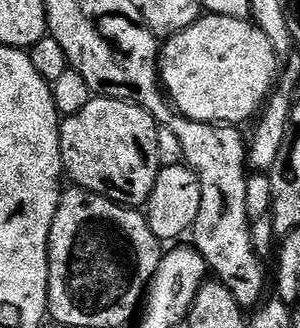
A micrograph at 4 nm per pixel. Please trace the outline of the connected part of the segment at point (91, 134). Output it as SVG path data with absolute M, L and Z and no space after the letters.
M92 97L85 109L75 115L66 116L59 124L59 148L63 158L66 178L74 186L84 187L123 207L142 208L151 196L155 176L160 168L157 157L157 126L154 117L143 107L135 103L126 103L120 99Z

